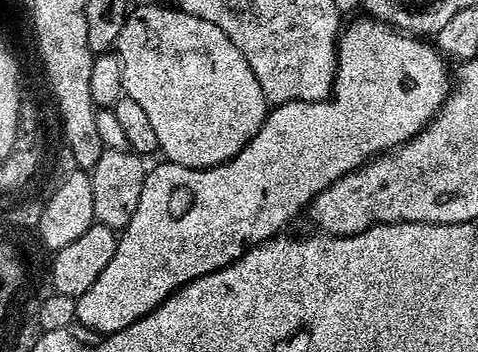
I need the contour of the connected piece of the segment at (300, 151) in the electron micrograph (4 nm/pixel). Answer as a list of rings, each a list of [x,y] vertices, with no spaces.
[[[362,16],[351,27],[344,29],[339,35],[339,45],[337,47],[337,61],[335,63],[335,86],[331,89],[331,97],[324,102],[284,102],[276,105],[268,113],[267,119],[261,124],[261,128],[243,147],[241,152],[237,152],[235,158],[223,162],[219,166],[210,166],[204,170],[197,168],[185,168],[176,162],[160,161],[160,166],[151,166],[147,171],[145,180],[141,184],[141,200],[137,200],[137,212],[133,212],[133,220],[125,227],[125,232],[119,234],[117,252],[113,260],[109,260],[109,265],[105,267],[105,272],[93,280],[93,288],[85,292],[75,303],[75,322],[83,325],[87,330],[96,330],[99,336],[116,334],[129,324],[133,324],[139,318],[145,317],[149,312],[153,312],[165,301],[174,290],[180,290],[193,280],[205,276],[214,270],[220,270],[231,263],[236,262],[242,254],[246,254],[253,246],[262,246],[265,242],[270,242],[276,237],[295,217],[299,210],[306,211],[311,205],[311,201],[325,188],[329,188],[341,176],[353,172],[358,166],[364,166],[372,158],[378,158],[380,154],[394,150],[402,142],[407,142],[413,136],[425,129],[428,122],[435,117],[435,113],[443,106],[449,93],[449,74],[447,78],[447,66],[442,54],[435,49],[430,41],[419,36],[412,36],[402,32],[396,32],[392,27],[386,26],[384,22],[377,22],[370,16]]]

